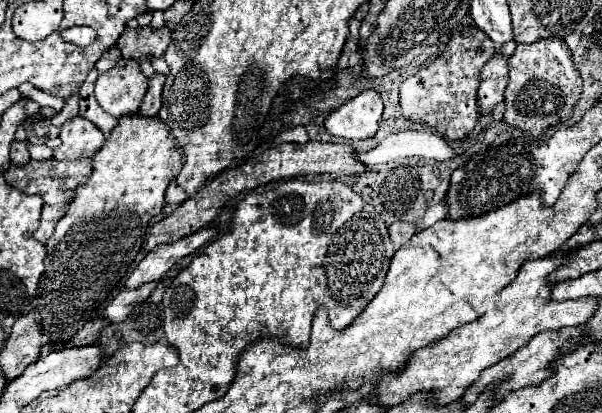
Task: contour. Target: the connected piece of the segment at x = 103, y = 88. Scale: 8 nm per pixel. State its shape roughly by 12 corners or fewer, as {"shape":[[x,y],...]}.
{"shape":[[121,56],[95,82],[95,98],[115,118],[135,114],[147,76]]}

